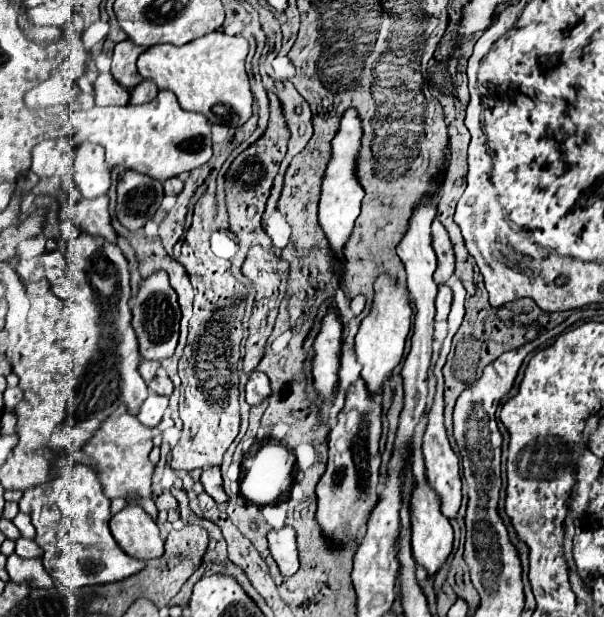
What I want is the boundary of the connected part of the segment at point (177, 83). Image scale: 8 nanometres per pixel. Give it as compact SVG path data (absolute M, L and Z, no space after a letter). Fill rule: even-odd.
M222 31L198 37L182 47L176 45L154 45L138 57L138 73L156 81L160 89L170 89L178 105L186 111L202 113L210 125L222 123L228 127L244 125L252 115L252 91L248 75L244 69L244 59L248 55L248 41L244 37L228 37ZM216 105L228 109L226 117L214 113Z

